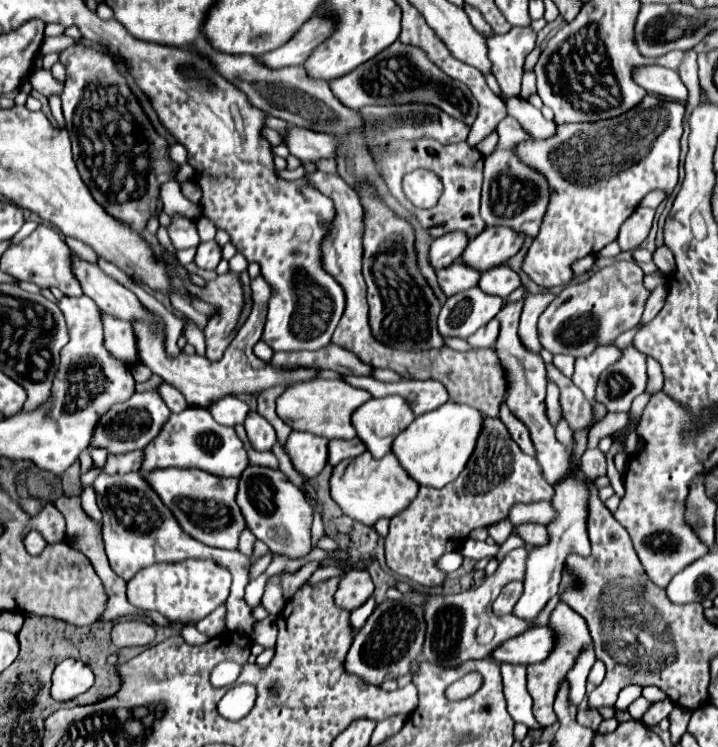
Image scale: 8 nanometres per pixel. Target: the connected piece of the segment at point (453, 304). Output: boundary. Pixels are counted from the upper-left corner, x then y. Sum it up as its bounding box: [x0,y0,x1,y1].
[438,286,504,338]

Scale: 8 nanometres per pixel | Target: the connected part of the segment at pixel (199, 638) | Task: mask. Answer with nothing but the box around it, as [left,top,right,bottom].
[182,625,210,645]

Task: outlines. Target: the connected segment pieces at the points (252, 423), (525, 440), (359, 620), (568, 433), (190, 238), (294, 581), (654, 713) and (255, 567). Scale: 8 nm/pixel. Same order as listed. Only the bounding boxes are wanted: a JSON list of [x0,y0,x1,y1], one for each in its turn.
[[244,412,276,452],[500,404,534,456],[350,596,376,632],[555,420,574,449],[168,216,200,264],[281,560,319,598],[642,700,674,726],[250,553,272,580]]

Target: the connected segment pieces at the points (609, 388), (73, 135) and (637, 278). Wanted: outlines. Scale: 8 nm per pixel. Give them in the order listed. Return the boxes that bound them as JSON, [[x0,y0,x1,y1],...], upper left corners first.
[[596,346,646,412],[60,44,178,234],[538,262,650,356]]

